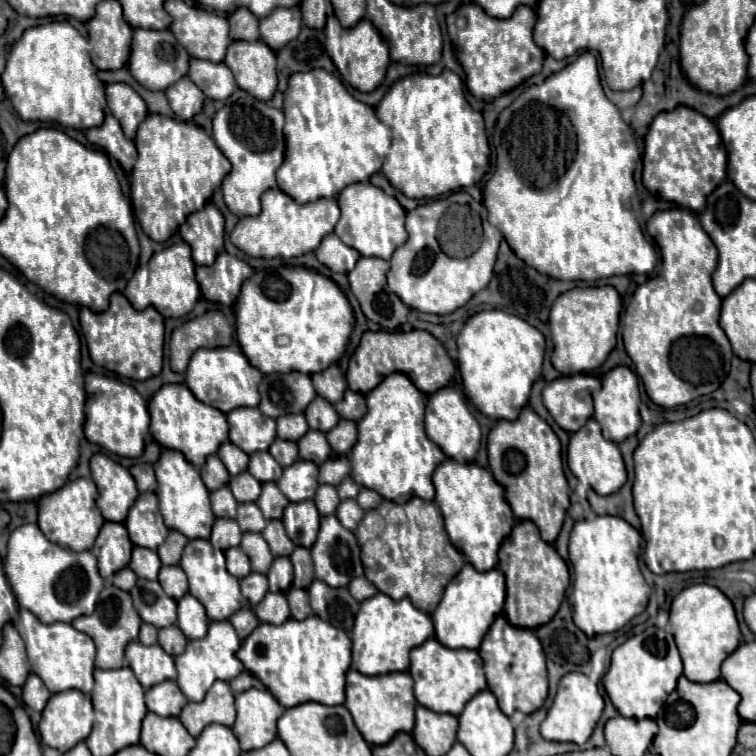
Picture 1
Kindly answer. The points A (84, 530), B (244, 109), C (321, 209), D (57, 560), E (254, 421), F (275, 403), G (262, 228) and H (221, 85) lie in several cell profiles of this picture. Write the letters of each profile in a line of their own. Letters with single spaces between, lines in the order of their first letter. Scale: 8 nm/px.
A
B
C G
D
E
F
H

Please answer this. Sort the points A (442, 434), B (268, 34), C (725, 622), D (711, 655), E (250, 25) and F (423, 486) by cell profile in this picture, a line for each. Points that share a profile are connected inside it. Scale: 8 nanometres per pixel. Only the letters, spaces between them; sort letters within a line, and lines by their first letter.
A
B
C D
E
F

